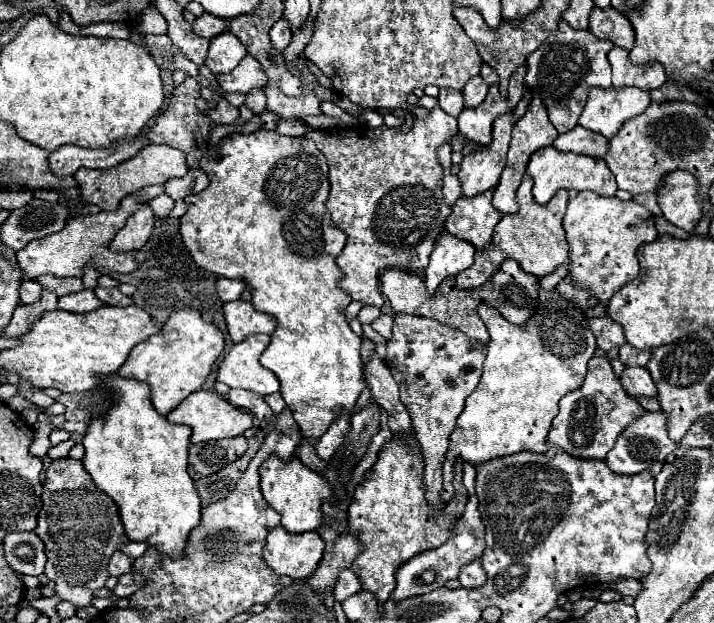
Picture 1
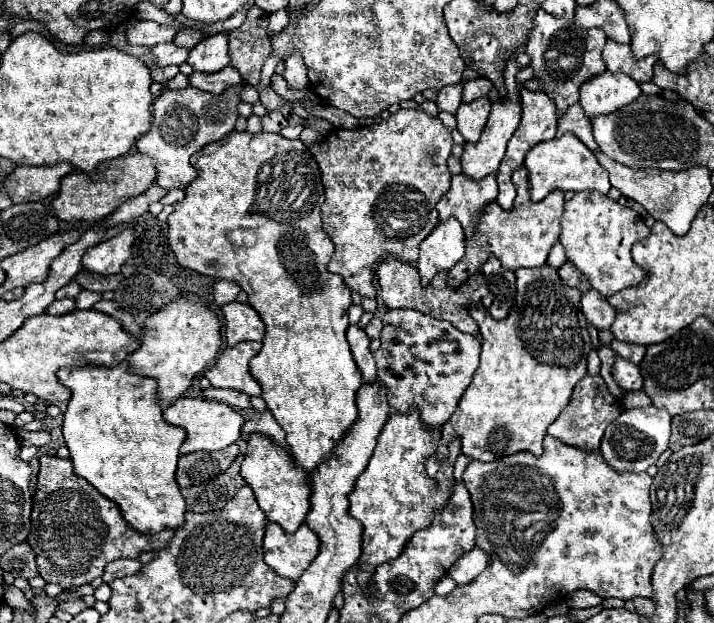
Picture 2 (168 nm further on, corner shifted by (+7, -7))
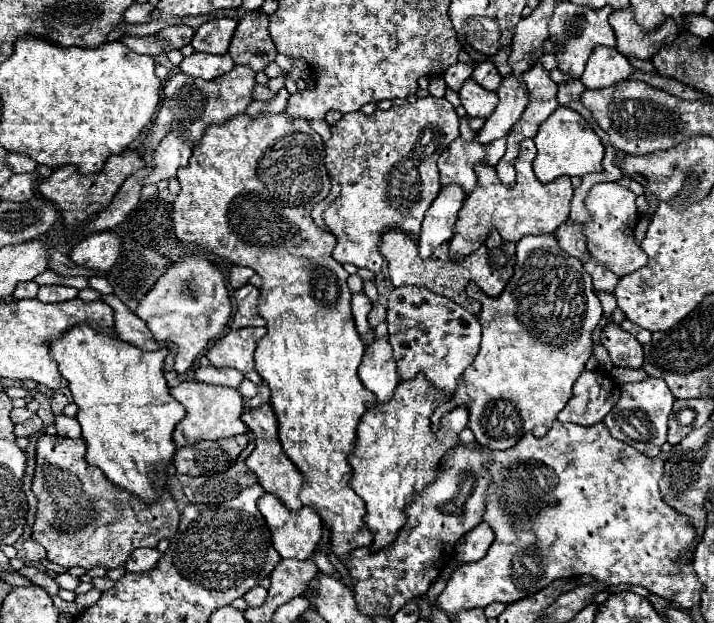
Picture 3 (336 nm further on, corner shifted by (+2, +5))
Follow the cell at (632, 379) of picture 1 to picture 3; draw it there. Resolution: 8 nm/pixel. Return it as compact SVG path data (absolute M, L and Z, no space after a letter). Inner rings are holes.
M610 322L602 328L600 334L602 346L608 350L614 366L622 368L640 368L644 362L640 342L626 330L622 330L616 322Z

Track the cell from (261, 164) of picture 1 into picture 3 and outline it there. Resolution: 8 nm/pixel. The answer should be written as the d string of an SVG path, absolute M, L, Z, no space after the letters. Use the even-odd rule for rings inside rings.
M280 112L280 114L266 114L266 116L248 116L248 114L238 114L234 118L230 118L228 122L220 124L220 126L208 126L204 130L204 136L198 140L198 144L192 148L192 156L190 156L190 164L188 168L182 168L178 170L178 182L180 182L180 194L176 196L176 202L174 202L174 212L172 212L172 222L174 222L174 232L178 236L178 240L182 242L194 242L210 252L214 252L216 256L222 256L234 264L240 264L240 266L250 266L260 278L262 278L262 288L260 288L260 298L258 298L258 312L260 316L268 322L266 328L268 328L268 334L262 336L258 340L258 346L256 346L256 370L260 372L262 380L270 386L272 390L272 398L270 398L270 404L272 404L272 410L276 414L276 420L278 420L278 436L280 436L280 442L282 442L282 448L286 452L286 456L296 464L296 468L302 472L304 476L304 486L300 490L300 500L302 504L314 508L320 516L322 516L322 522L324 526L332 532L330 534L330 548L332 552L340 558L340 560L346 560L350 556L352 550L360 548L360 546L370 546L374 536L372 532L364 526L362 518L364 518L364 504L362 504L362 498L350 488L350 476L352 476L352 468L348 464L348 454L354 450L354 438L356 438L356 426L362 418L362 414L368 410L370 404L376 402L376 396L364 388L364 384L360 382L358 378L358 366L360 366L360 360L362 360L362 354L364 354L364 344L356 332L356 326L354 326L354 318L352 318L352 312L350 312L350 298L352 298L352 292L346 284L346 278L348 278L348 272L342 268L342 264L338 264L334 258L332 258L332 250L336 246L336 238L330 234L330 232L324 232L322 228L318 228L310 216L312 208L324 200L330 192L330 180L328 180L328 172L326 172L326 166L324 166L324 144L320 140L320 136L310 128L308 120L298 120L298 118L292 118L292 116L286 116L286 112Z

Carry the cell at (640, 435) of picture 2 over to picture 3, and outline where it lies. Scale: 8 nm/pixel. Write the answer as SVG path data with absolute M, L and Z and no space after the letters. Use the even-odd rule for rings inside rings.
M646 376L642 382L630 382L620 388L618 404L606 414L604 424L616 440L622 440L634 446L646 456L658 456L662 444L666 442L668 432L668 414L672 410L674 396L660 378Z

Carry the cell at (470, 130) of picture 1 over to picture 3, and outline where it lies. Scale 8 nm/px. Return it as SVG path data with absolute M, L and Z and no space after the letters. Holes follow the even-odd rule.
M468 78L464 82L464 86L460 88L458 96L460 96L462 106L466 108L470 118L476 118L476 116L478 118L488 118L494 112L496 104L498 104L496 92L488 92L480 84L476 84L472 78Z

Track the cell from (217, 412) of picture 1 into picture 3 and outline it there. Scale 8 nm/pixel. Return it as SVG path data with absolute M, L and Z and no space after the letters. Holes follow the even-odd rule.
M182 382L174 388L170 388L170 394L184 404L186 416L176 424L176 430L172 434L176 448L182 446L192 446L200 440L220 440L220 438L230 438L244 434L248 428L240 420L240 414L244 410L242 394L236 388L226 388L226 386L212 386L204 382Z

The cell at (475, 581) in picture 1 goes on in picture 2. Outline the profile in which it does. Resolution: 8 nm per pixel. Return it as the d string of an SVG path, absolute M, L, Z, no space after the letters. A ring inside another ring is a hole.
M473 548L469 554L465 554L457 564L449 570L449 576L461 586L469 584L473 578L477 578L487 566L487 556L481 548Z

